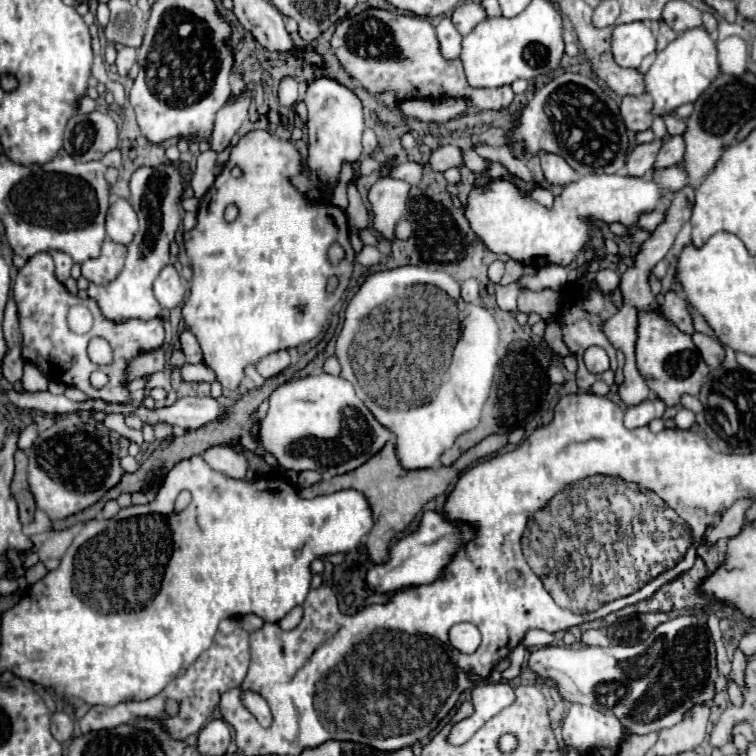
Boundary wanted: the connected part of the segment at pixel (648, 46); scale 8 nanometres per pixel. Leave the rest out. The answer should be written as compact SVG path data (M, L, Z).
M628 22L614 28L612 54L624 68L638 68L642 58L656 50L656 36L646 22Z

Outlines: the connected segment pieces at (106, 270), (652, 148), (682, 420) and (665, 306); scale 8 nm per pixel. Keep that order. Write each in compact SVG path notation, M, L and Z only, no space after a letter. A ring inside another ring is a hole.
M106 238L102 244L102 254L82 264L82 276L94 284L108 284L120 274L124 260L126 260L126 246Z
M654 138L652 142L638 144L628 156L628 162L626 162L628 174L630 176L644 176L644 174L648 174L652 170L654 162L656 162L656 154L658 154L662 144L664 144L662 138Z
M680 408L678 414L676 414L676 418L674 418L674 422L676 422L678 428L686 430L686 428L690 428L694 424L694 412L686 410L686 408Z
M668 292L664 296L664 302L658 306L658 312L668 318L674 326L678 326L686 334L694 334L692 328L692 318L688 312L688 304L684 298L680 298L676 292Z

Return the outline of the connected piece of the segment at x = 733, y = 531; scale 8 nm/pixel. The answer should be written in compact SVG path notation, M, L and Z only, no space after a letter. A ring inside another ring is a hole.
M740 498L736 500L724 514L722 514L722 520L716 528L708 528L708 542L716 542L718 538L732 538L736 536L744 522L746 522L746 510L750 508L754 500L752 498Z

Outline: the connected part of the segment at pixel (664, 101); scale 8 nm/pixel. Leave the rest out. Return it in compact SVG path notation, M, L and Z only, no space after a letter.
M702 26L682 32L662 52L658 52L654 64L644 76L646 92L654 100L654 114L666 116L686 102L696 102L696 98L712 84L712 80L718 74L720 74L718 52L712 36Z

